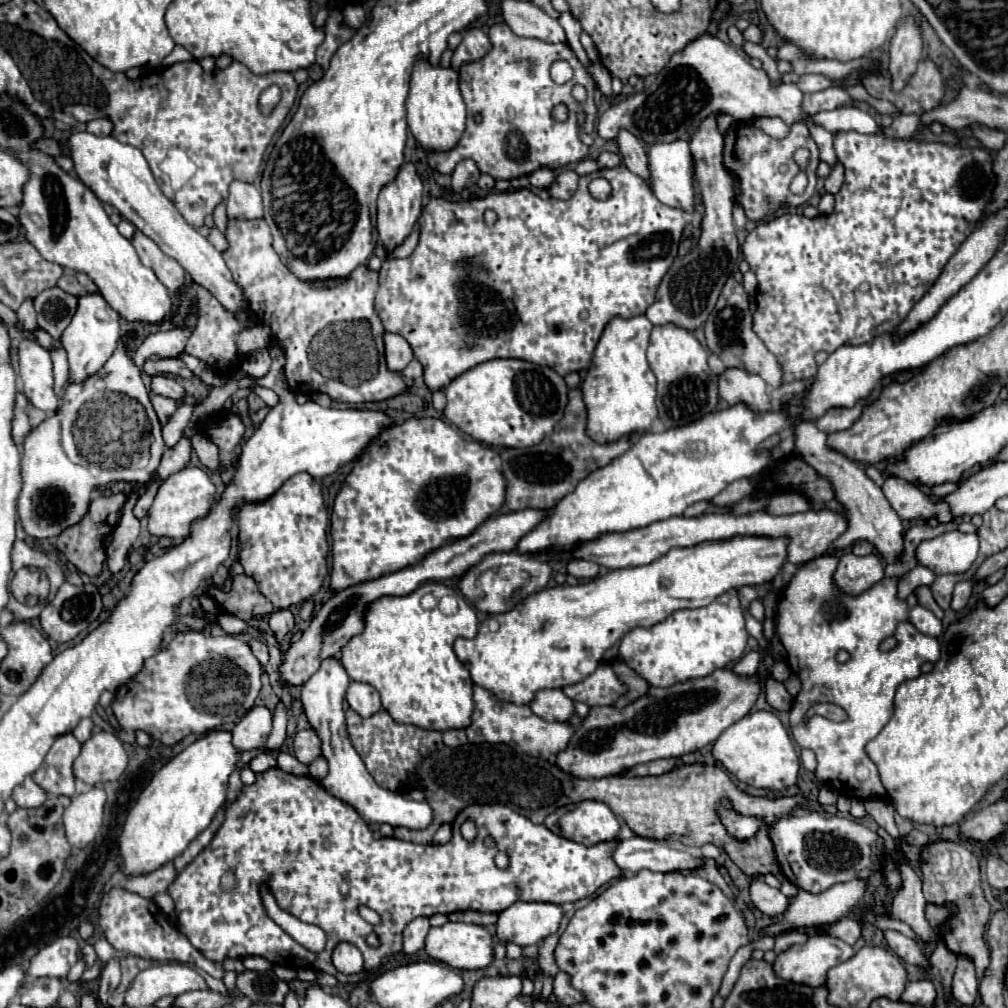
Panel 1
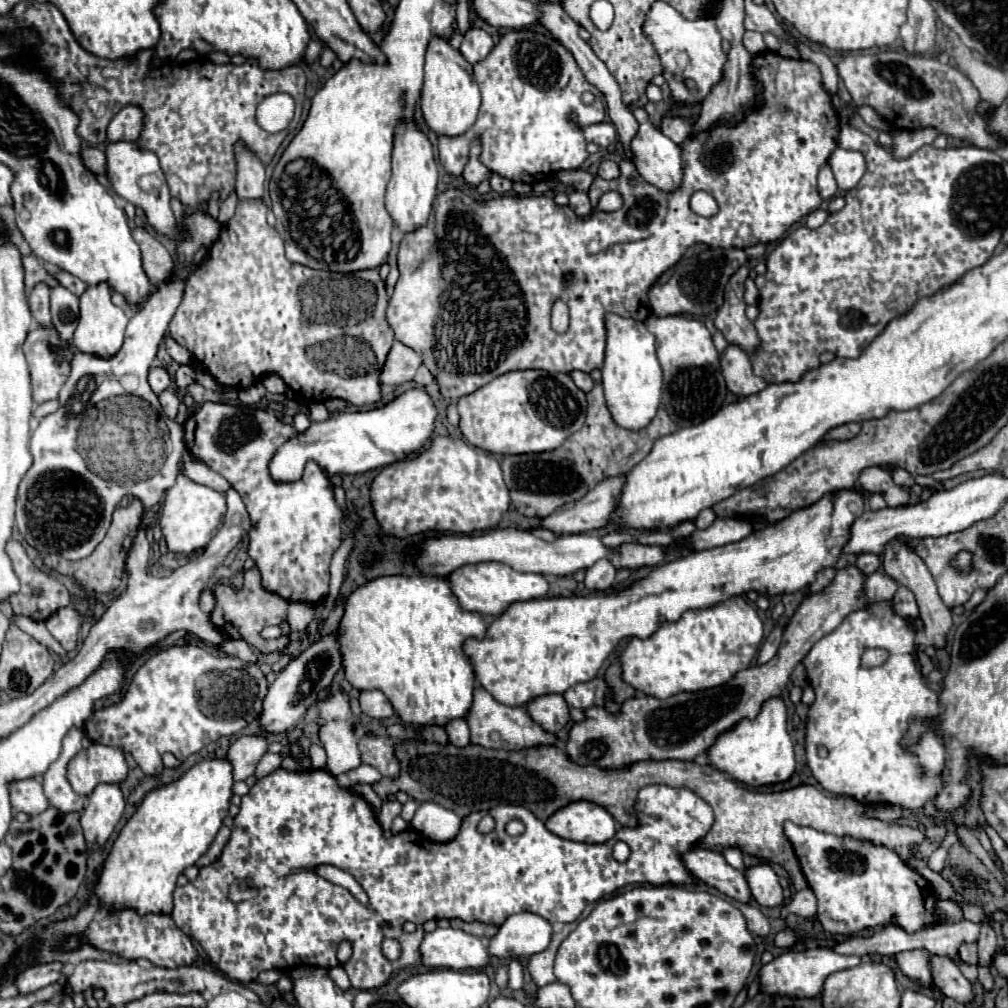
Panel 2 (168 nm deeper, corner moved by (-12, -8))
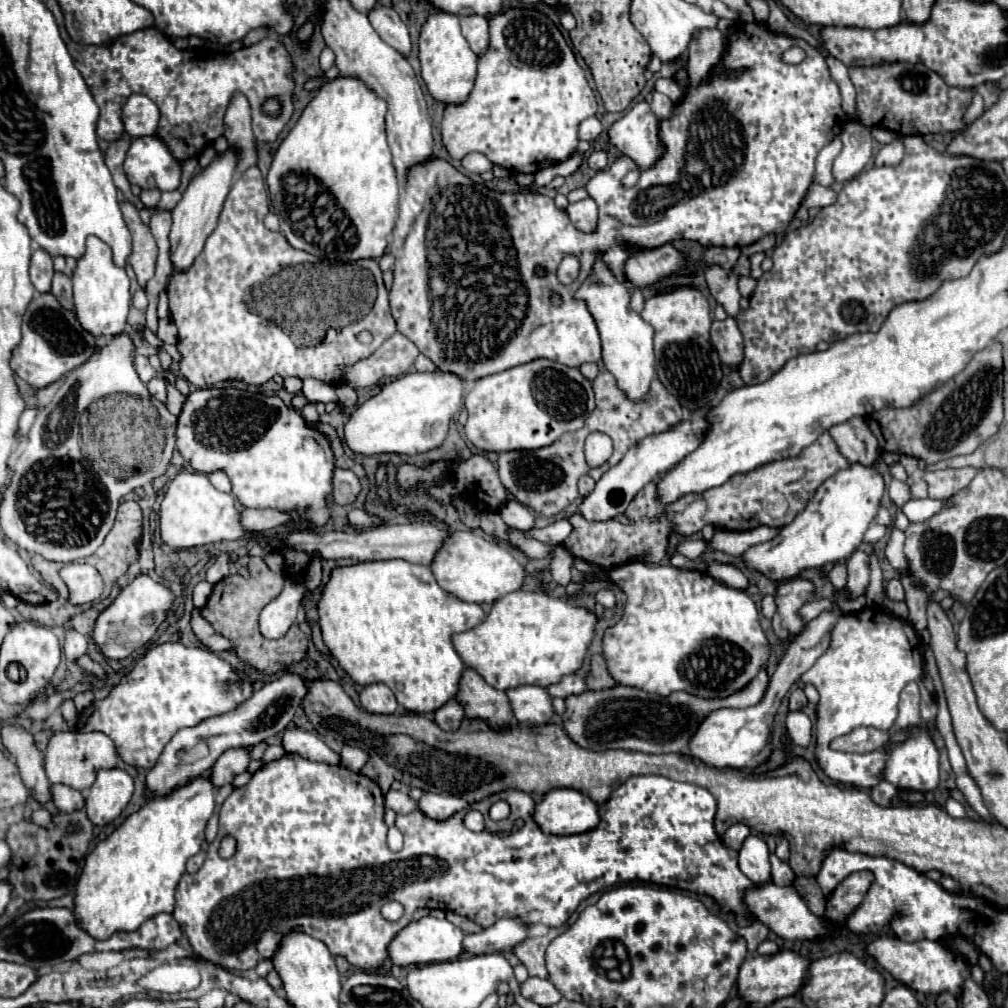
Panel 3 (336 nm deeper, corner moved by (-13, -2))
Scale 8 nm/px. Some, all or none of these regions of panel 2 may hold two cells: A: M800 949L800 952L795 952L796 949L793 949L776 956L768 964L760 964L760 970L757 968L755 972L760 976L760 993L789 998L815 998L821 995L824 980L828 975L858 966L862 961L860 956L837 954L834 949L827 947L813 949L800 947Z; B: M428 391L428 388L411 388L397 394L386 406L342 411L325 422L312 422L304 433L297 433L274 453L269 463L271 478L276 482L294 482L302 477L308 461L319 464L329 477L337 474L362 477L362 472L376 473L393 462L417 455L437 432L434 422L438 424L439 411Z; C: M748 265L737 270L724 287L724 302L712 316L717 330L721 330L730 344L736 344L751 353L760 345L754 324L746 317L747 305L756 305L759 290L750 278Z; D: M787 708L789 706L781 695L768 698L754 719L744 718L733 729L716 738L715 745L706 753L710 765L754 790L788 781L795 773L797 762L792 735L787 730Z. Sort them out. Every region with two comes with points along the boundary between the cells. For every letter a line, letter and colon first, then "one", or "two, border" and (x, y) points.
A: one
B: one
C: two, border (749, 277), (744, 282), (743, 301), (746, 305)
D: one

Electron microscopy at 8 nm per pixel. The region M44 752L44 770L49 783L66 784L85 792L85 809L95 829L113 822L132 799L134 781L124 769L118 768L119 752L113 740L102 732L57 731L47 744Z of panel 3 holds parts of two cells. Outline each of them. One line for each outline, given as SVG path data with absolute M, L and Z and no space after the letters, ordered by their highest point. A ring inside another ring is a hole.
M57 731L49 738L46 748L43 763L49 783L66 784L82 792L92 786L96 771L118 768L120 760L115 743L102 732Z
M124 769L96 771L96 779L85 792L85 809L95 829L113 822L132 799L134 778Z

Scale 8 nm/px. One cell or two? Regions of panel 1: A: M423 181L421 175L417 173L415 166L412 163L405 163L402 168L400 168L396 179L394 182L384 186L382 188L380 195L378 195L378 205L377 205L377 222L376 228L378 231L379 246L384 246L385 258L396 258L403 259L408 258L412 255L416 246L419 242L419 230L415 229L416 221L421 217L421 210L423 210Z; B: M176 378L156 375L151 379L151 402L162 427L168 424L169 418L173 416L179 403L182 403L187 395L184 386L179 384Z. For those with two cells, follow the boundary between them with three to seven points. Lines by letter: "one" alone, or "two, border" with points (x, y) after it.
A: two, border (414, 228), (400, 245), (385, 254)
B: two, border (151, 394), (155, 393), (164, 397), (170, 397), (178, 403)

